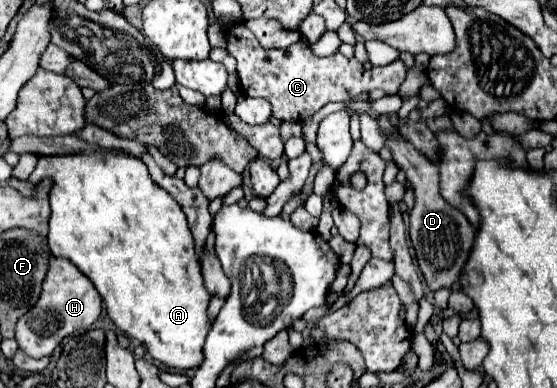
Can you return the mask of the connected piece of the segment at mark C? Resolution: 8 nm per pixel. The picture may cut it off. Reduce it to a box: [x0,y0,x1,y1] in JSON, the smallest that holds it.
[226,22,406,122]

